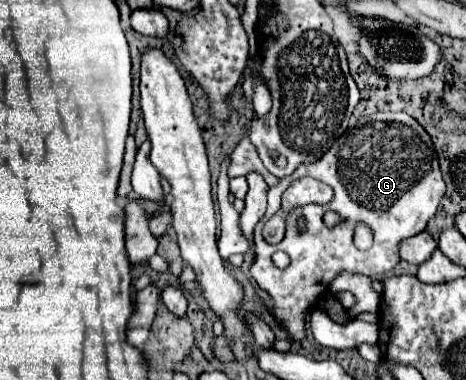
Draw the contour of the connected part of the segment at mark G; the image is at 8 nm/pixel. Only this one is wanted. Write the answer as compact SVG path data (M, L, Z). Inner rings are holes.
M377 112L373 116L363 116L355 122L355 126L351 126L333 146L329 152L323 154L321 160L317 160L315 164L305 164L299 166L291 176L283 178L277 186L269 188L269 206L265 212L265 218L261 222L257 222L255 230L253 230L253 242L255 242L255 262L251 266L251 278L259 284L259 288L263 288L265 292L271 294L273 304L275 304L275 316L279 320L283 320L283 328L289 332L289 338L299 342L305 334L305 324L303 324L303 314L307 310L311 310L311 306L317 302L317 298L321 298L325 292L329 292L329 282L341 272L341 270L349 270L349 272L359 272L365 274L369 278L375 278L383 272L389 272L397 266L399 258L399 242L403 238L415 236L421 230L425 230L429 218L437 212L441 198L445 196L445 182L443 182L443 174L439 168L439 158L435 152L435 146L429 138L429 134L425 132L425 128L413 120L409 114L405 112ZM303 176L311 176L319 182L329 184L335 190L335 198L331 204L327 206L305 206L305 208L297 208L291 212L291 216L287 218L287 234L283 238L283 242L279 242L277 246L269 246L263 236L261 236L261 228L265 224L265 220L269 220L279 208L281 208L281 198L285 190L291 186L291 182L303 178ZM325 212L337 212L343 222L339 222L333 228L327 228L323 222L323 214ZM303 218L305 222L305 230L299 230L299 220ZM355 222L367 222L375 234L375 242L369 250L361 252L355 248L353 244L353 228ZM283 250L291 262L287 268L277 268L271 260L271 254Z

